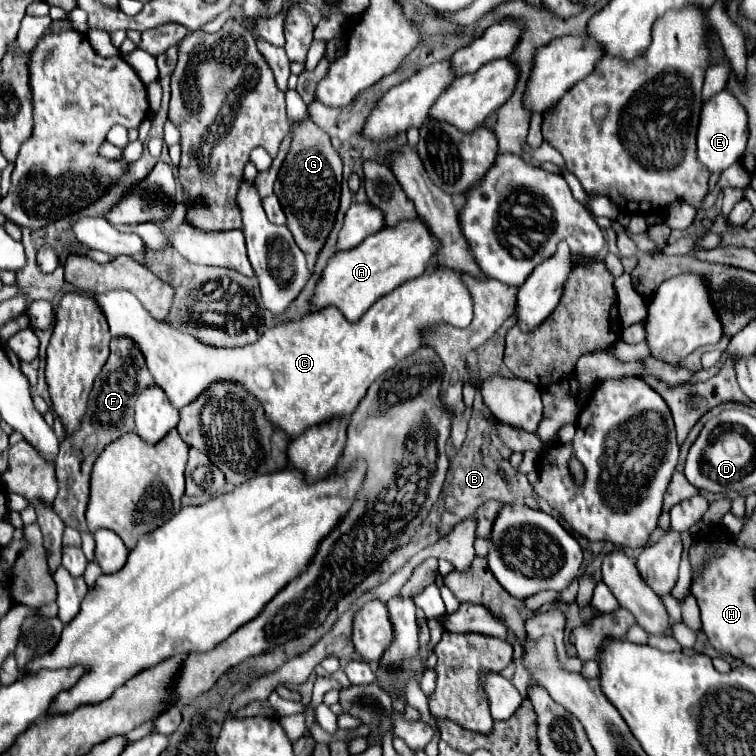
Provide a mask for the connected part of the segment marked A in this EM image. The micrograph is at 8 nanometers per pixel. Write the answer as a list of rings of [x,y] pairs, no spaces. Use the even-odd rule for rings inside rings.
[[[420,219],[400,221],[394,227],[384,227],[380,233],[364,239],[358,247],[338,251],[326,265],[322,279],[316,285],[312,307],[336,305],[348,321],[358,321],[376,299],[384,297],[404,281],[420,277],[438,251],[438,239]]]

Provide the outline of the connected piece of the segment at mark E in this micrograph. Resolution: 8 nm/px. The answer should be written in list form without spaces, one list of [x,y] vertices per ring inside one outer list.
[[[728,89],[710,97],[702,107],[700,127],[698,127],[698,159],[700,159],[700,163],[704,167],[708,167],[710,173],[722,173],[732,163],[740,161],[740,157],[744,155],[744,149],[746,149],[746,141],[748,141],[748,115],[744,113],[744,107],[740,105],[740,101],[736,101],[736,97],[732,97],[732,93],[728,93]]]

